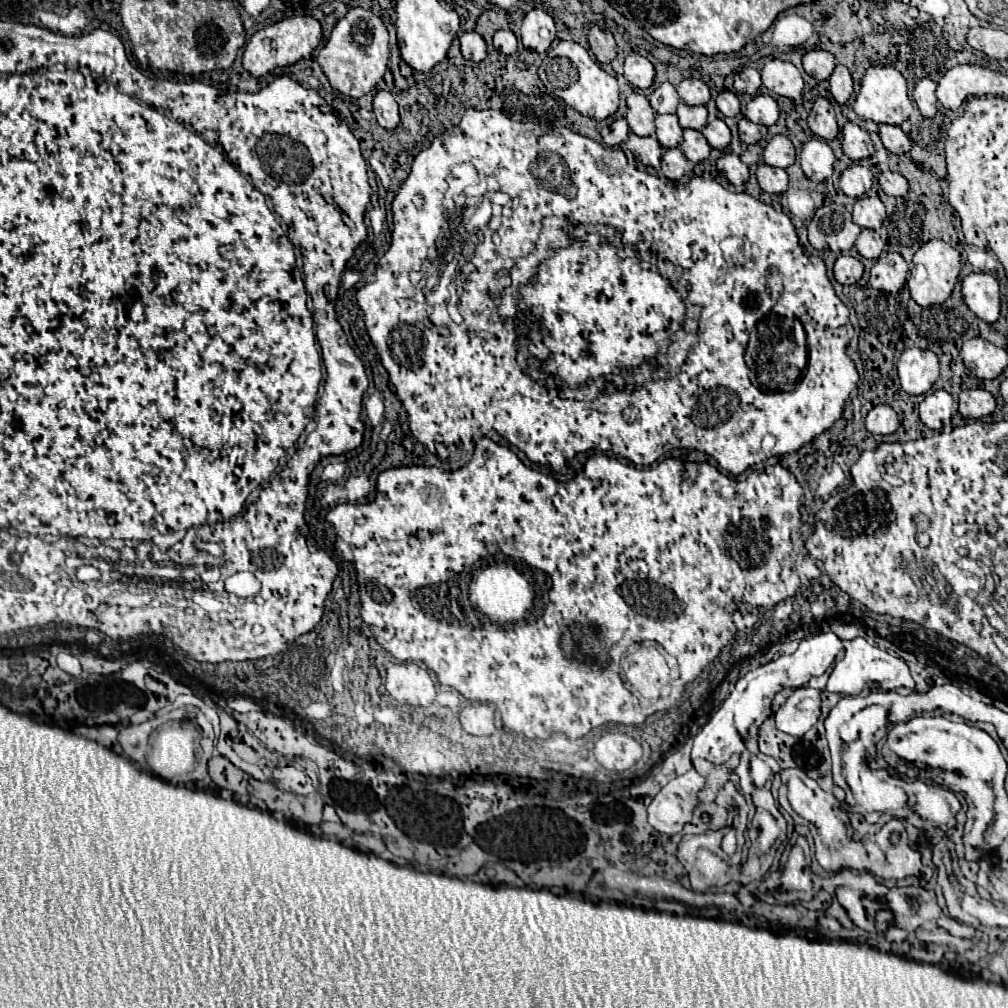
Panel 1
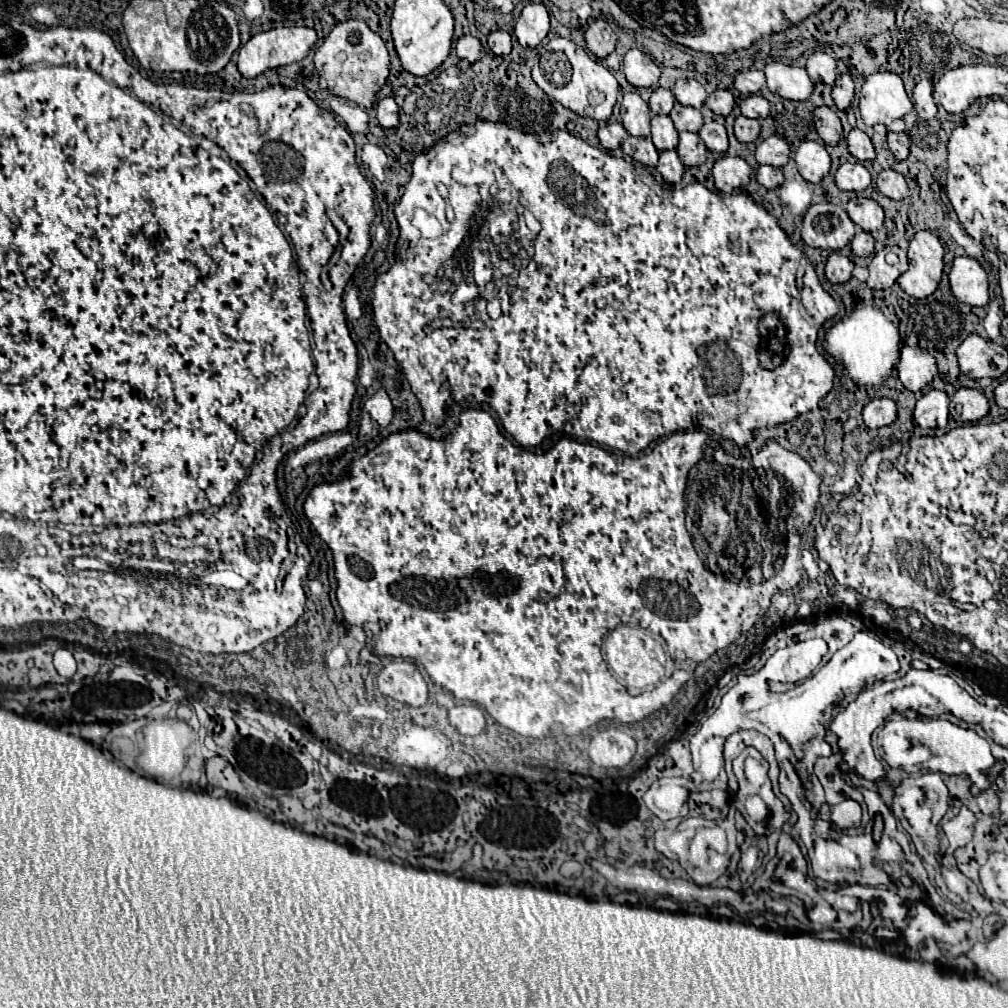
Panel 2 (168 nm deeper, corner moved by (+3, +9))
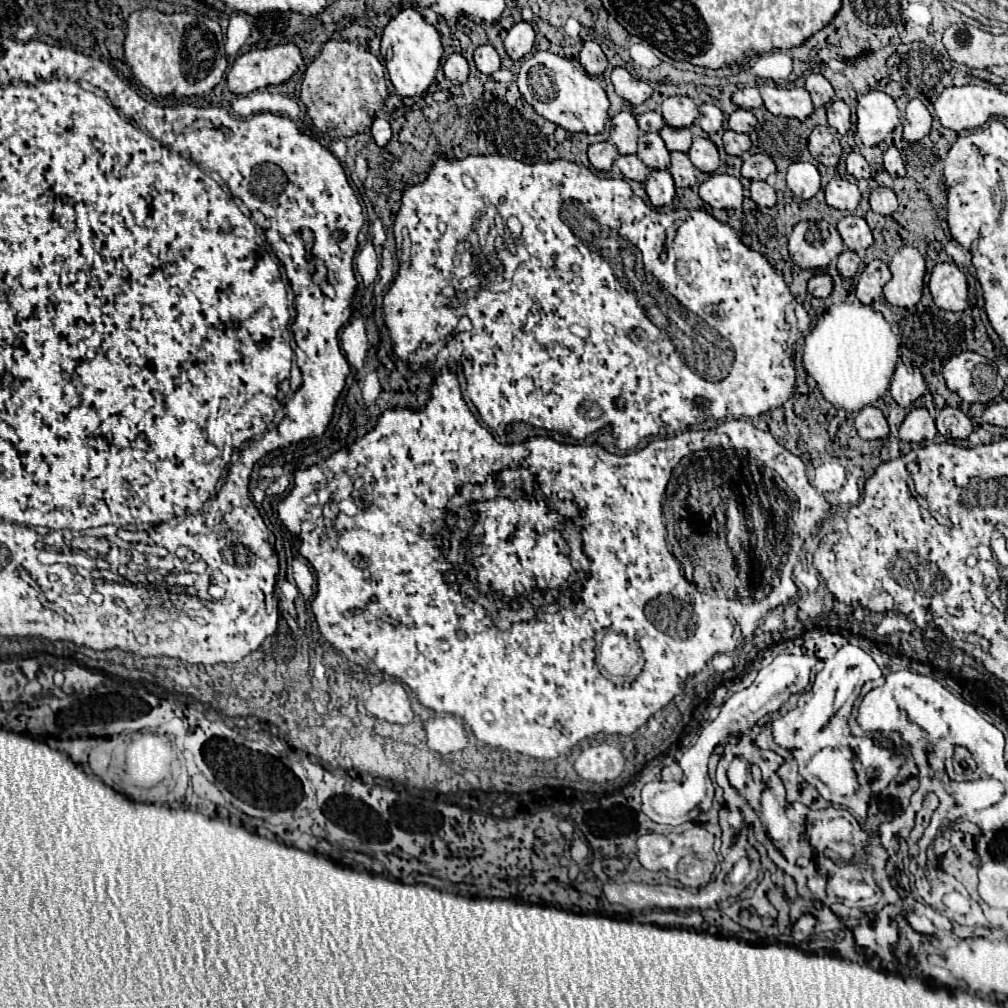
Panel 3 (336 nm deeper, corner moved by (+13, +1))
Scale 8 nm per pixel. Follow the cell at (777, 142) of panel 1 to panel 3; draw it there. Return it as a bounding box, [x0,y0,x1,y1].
[742,153,776,181]

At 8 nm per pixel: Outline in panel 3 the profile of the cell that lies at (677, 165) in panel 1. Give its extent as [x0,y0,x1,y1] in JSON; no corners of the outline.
[644,169,674,207]

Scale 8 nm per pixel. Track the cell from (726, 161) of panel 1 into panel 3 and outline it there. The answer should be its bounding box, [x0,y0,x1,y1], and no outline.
[700,173,744,209]

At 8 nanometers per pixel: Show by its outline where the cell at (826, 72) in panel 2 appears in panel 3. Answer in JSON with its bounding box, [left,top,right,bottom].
[806,73,834,107]

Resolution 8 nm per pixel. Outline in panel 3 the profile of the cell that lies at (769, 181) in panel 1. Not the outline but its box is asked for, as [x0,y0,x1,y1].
[750,181,776,207]

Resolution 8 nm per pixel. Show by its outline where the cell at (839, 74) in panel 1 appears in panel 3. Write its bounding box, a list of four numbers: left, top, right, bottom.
[828,99,850,135]

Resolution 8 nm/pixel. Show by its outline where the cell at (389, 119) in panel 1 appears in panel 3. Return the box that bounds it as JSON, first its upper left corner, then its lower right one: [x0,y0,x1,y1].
[372,115,392,147]

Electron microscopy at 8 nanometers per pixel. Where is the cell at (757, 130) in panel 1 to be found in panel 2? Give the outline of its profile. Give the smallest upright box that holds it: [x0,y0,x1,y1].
[734,115,760,143]

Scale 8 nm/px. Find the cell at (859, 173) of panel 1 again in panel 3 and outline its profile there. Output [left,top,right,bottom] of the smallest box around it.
[826,179,860,211]

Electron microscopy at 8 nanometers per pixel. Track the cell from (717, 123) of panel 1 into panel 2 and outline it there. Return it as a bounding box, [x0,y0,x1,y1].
[698,121,728,153]

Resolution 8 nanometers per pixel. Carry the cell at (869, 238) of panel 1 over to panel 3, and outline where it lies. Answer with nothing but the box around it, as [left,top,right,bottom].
[838,249,862,279]

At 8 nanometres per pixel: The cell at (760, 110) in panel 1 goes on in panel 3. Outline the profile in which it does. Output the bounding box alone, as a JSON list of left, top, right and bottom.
[728,109,756,133]

